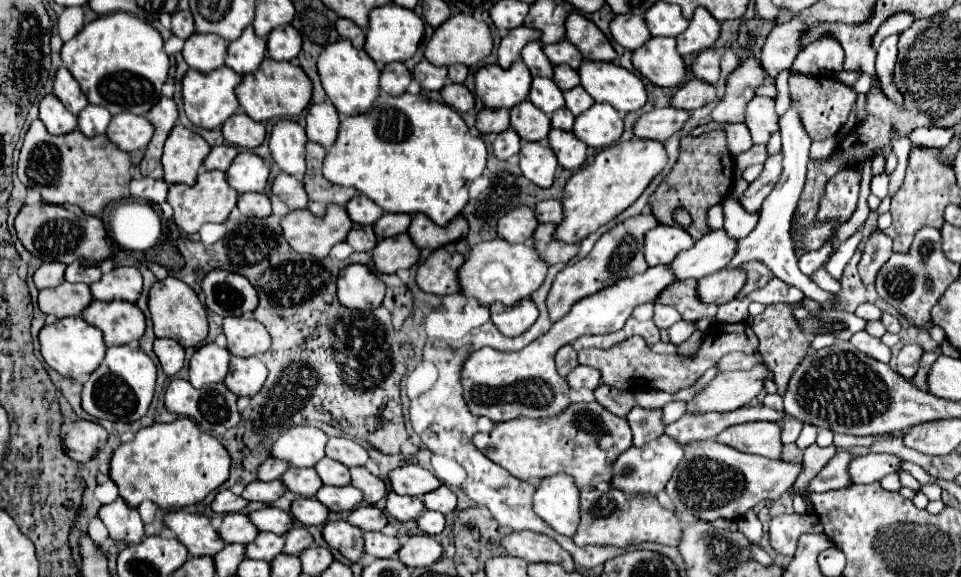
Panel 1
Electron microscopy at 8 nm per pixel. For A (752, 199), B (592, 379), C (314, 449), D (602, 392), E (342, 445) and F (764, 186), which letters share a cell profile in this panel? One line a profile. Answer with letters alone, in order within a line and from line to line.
A F
B
C
D
E

